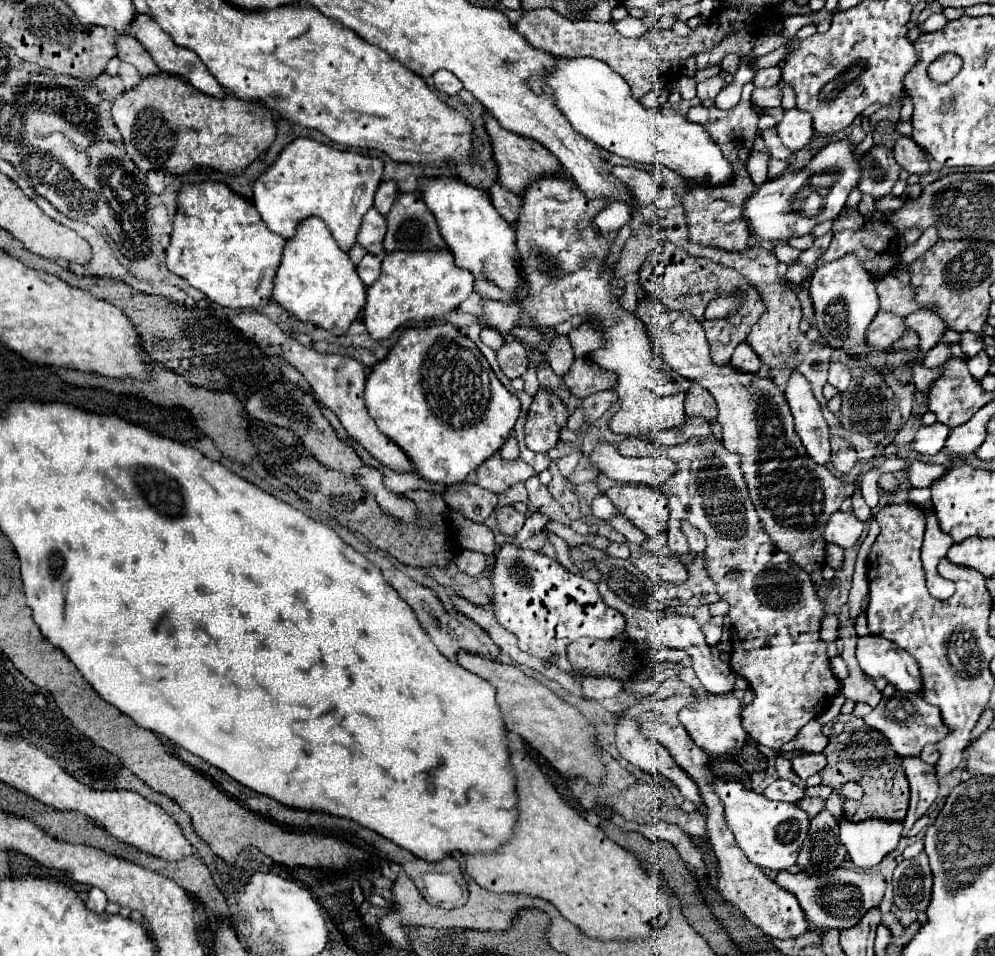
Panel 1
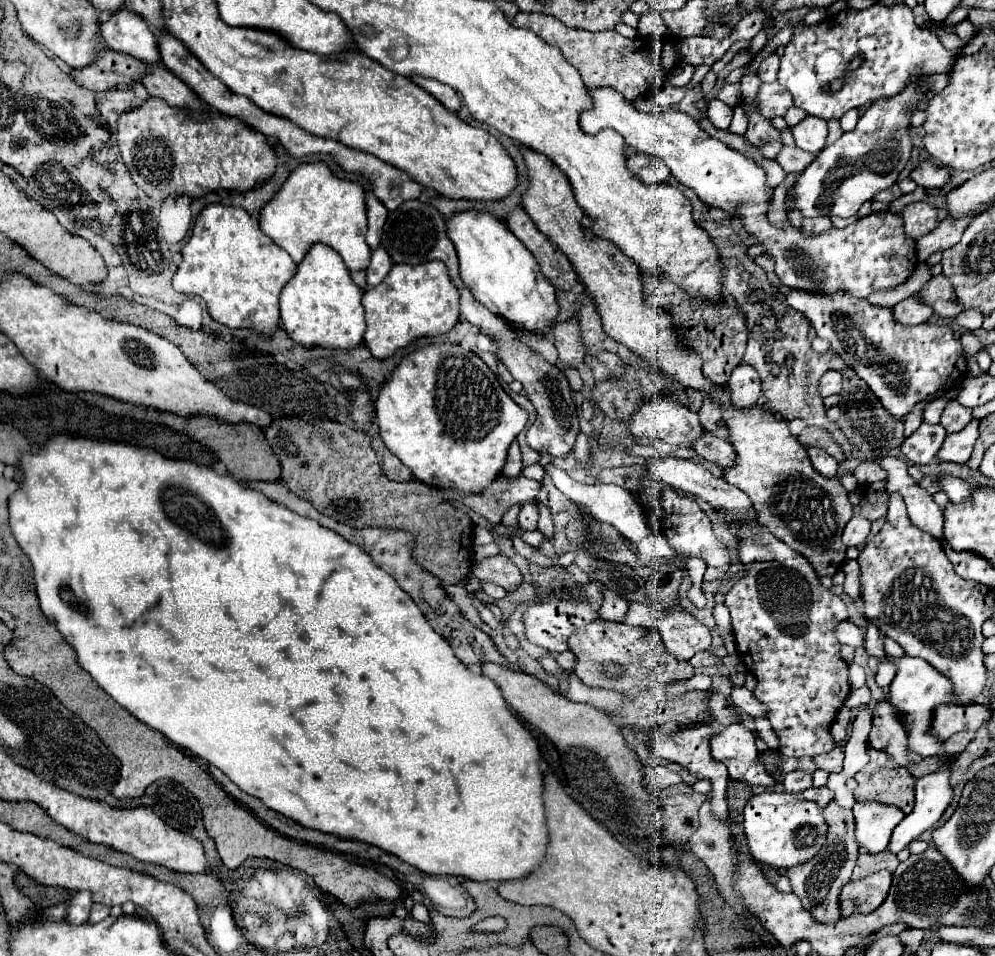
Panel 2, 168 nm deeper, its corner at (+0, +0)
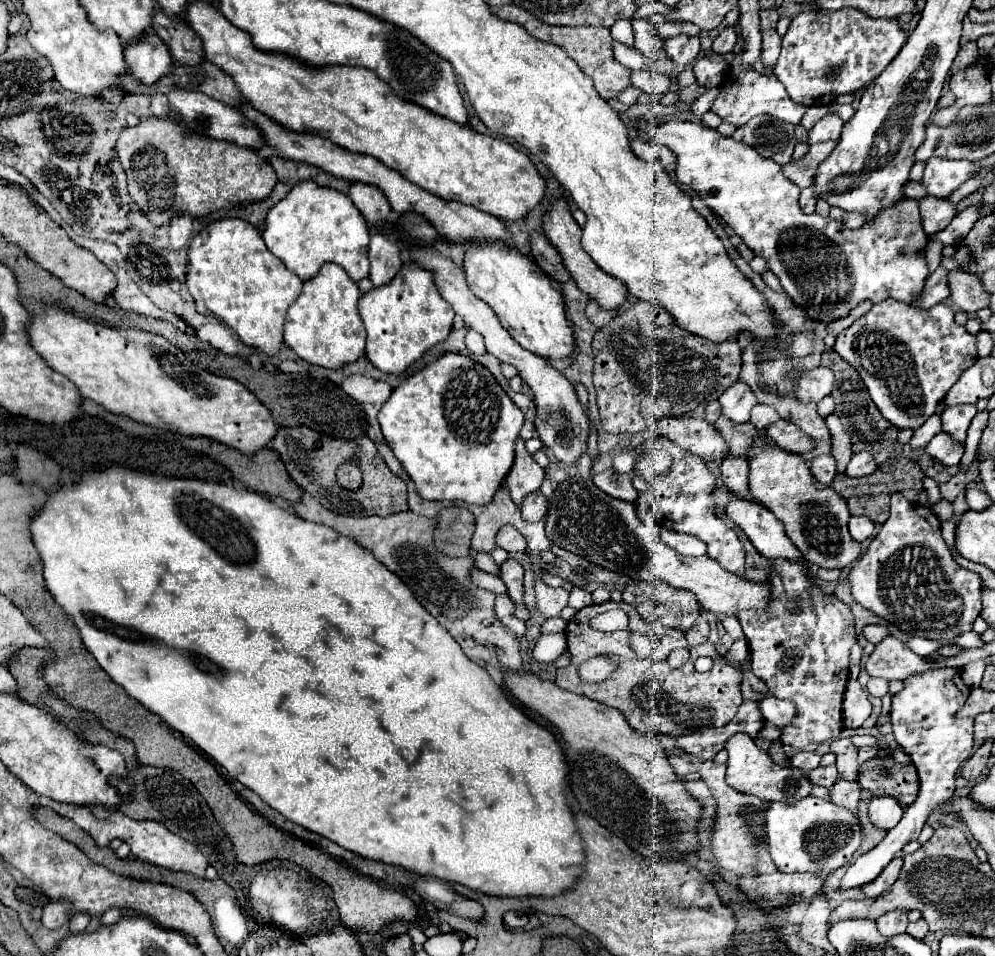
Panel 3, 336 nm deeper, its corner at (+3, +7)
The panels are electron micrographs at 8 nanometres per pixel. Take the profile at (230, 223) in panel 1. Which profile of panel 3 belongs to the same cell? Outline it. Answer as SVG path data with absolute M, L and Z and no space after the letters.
M242 218L208 222L190 242L186 288L200 314L228 324L244 344L278 354L288 306L298 298L302 280L292 274L266 246L260 232Z

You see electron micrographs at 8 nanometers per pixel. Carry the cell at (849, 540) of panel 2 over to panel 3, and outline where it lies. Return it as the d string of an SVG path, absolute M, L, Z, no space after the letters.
M852 516L850 522L848 522L848 530L850 530L850 536L858 542L864 542L866 538L872 536L874 532L874 522L864 518L864 516Z

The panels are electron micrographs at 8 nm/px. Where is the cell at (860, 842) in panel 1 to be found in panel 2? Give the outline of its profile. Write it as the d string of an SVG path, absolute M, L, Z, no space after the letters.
M855 803L855 833L857 843L865 847L869 853L881 853L887 849L893 829L901 823L905 813L895 809L893 805L879 805L879 803Z

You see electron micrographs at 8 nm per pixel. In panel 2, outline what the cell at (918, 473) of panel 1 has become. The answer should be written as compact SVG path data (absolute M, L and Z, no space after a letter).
M939 477L939 487L941 487L941 491L947 493L947 497L953 503L965 501L971 495L971 485L961 479L955 479L955 477Z

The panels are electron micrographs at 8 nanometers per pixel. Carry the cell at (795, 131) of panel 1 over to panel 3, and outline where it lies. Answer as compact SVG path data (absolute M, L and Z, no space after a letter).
M826 114L824 118L820 118L812 130L808 130L808 144L816 144L816 142L826 142L826 140L836 140L840 136L844 122L840 120L840 116L836 114Z

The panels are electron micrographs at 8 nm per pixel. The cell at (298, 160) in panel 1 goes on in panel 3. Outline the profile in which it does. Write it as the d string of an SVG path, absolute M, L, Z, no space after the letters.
M314 180L298 182L286 198L274 204L266 216L262 238L268 250L278 256L288 270L296 272L302 280L312 278L318 266L334 262L346 270L346 274L358 282L368 276L368 224L348 194L334 188L318 186Z

